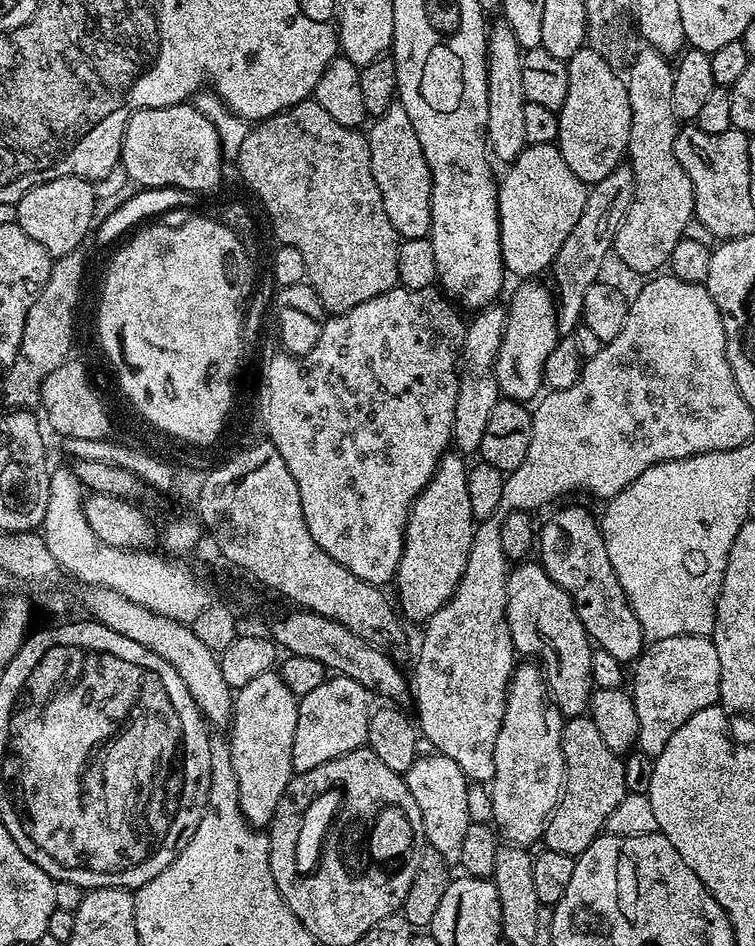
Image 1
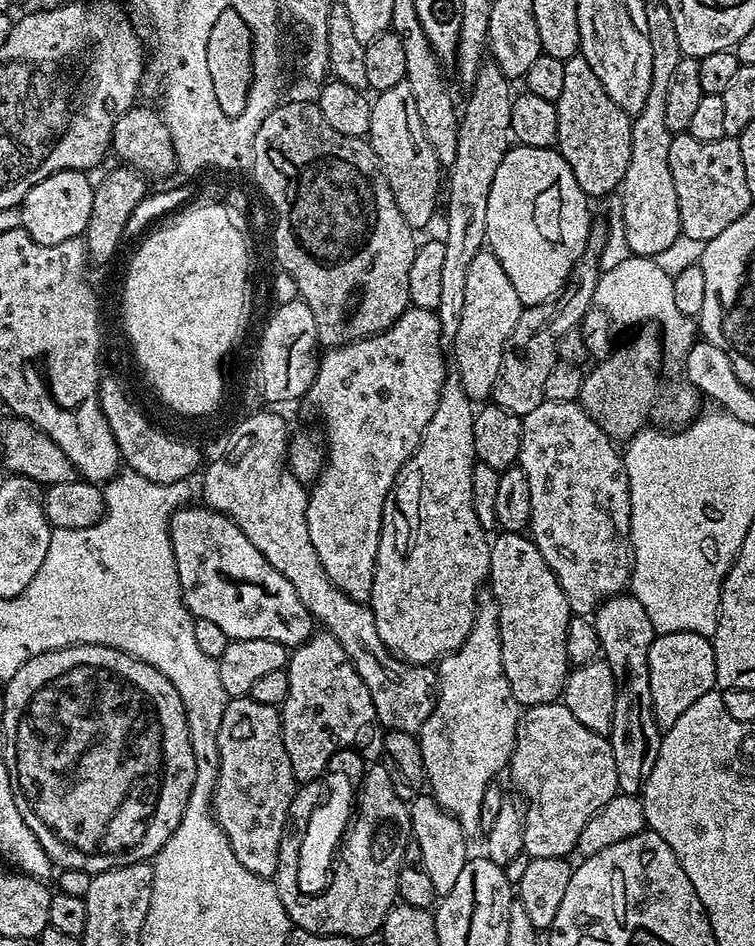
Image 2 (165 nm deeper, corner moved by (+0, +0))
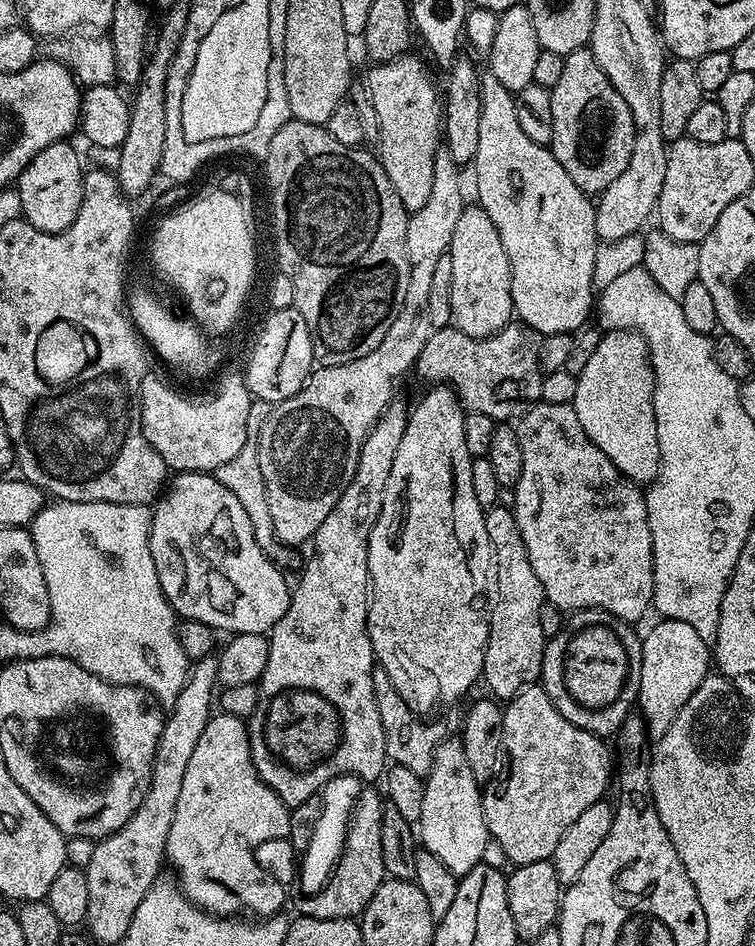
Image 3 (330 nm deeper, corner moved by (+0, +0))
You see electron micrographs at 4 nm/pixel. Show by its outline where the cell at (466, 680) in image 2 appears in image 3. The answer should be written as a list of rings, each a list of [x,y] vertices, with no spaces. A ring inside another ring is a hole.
[[[445,738],[436,748],[434,762],[424,782],[418,840],[425,851],[434,854],[434,858],[457,878],[465,876],[483,861],[490,837],[484,821],[482,786],[474,778],[470,762],[466,762],[459,738]]]

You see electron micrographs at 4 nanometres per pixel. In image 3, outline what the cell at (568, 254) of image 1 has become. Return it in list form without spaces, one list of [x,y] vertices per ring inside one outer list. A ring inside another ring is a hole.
[[[510,322],[495,336],[488,336],[484,340],[470,338],[454,326],[437,328],[429,336],[426,346],[422,346],[422,354],[418,354],[414,372],[425,380],[425,385],[451,388],[468,412],[490,414],[492,420],[508,422],[523,416],[531,405],[540,400],[545,374],[540,368],[541,339],[535,328],[519,322]]]

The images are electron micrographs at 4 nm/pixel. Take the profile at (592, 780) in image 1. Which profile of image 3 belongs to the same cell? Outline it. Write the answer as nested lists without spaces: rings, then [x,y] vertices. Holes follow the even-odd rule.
[[[533,686],[523,688],[517,696],[513,696],[507,701],[504,708],[504,751],[506,753],[506,772],[508,768],[508,777],[499,784],[493,782],[483,789],[484,798],[484,821],[488,827],[488,835],[498,846],[502,846],[502,850],[506,854],[506,858],[513,865],[529,864],[530,862],[542,862],[543,860],[551,860],[554,854],[554,846],[558,846],[558,838],[562,838],[562,834],[566,834],[566,830],[570,830],[570,826],[574,826],[574,821],[578,819],[589,806],[594,806],[594,802],[605,799],[604,791],[608,788],[608,779],[614,776],[614,756],[601,737],[590,734],[586,730],[582,730],[578,726],[574,726],[574,722],[566,722],[566,718],[562,718],[562,714],[558,714],[558,710],[550,702],[550,698],[545,694],[543,687]]]

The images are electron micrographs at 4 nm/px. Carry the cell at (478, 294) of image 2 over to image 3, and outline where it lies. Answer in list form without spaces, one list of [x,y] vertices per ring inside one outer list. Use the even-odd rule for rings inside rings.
[[[465,206],[454,238],[448,247],[450,258],[450,306],[452,324],[470,338],[484,340],[502,331],[513,319],[512,279],[506,246],[498,238],[498,226],[490,222],[490,214],[479,206]]]

